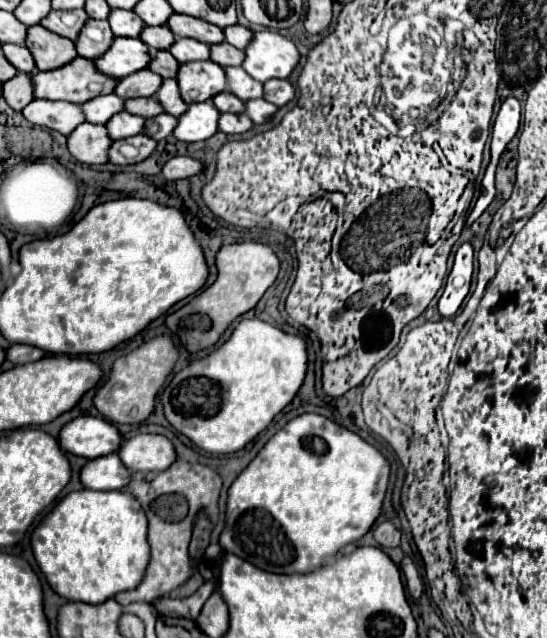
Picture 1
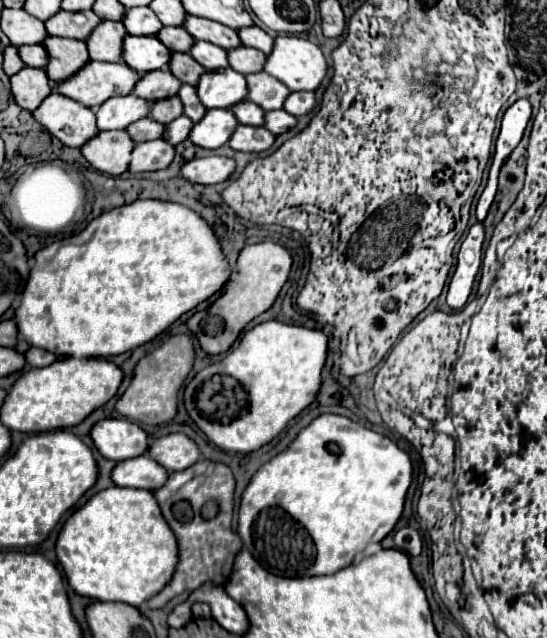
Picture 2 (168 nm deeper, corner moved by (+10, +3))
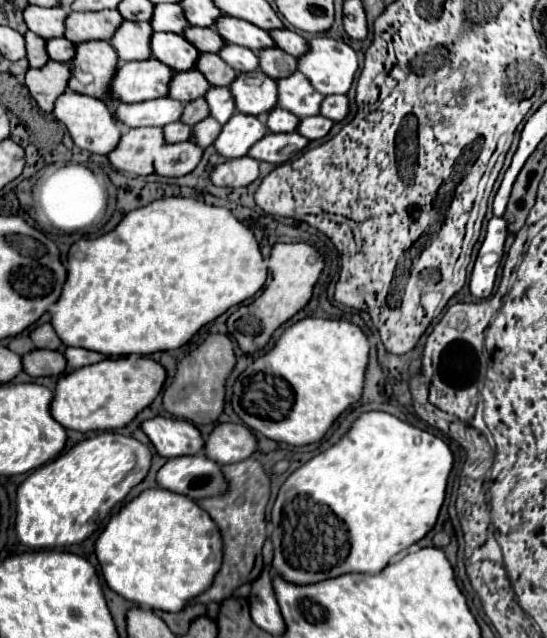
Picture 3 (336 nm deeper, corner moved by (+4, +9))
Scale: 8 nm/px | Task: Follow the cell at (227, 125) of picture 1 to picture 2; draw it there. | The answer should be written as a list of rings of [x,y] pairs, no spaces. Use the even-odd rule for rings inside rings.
[[[236,124],[228,144],[234,150],[242,152],[262,152],[268,150],[274,142],[274,134],[270,134],[262,126],[246,126],[246,124]]]

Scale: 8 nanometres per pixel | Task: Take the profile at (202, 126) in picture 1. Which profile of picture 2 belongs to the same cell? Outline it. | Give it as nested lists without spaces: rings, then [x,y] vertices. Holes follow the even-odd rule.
[[[210,108],[202,116],[202,120],[198,120],[190,128],[188,138],[196,146],[202,146],[202,148],[218,148],[228,142],[228,136],[232,136],[232,128],[236,124],[238,124],[238,120],[236,120],[236,116],[232,116],[230,110]]]

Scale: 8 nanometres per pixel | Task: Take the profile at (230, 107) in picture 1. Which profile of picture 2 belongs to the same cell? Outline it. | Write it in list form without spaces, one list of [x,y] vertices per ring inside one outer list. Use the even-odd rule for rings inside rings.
[[[240,100],[238,104],[234,104],[230,108],[234,112],[234,116],[238,118],[240,124],[252,124],[252,126],[262,126],[260,120],[264,116],[264,110],[256,104],[252,104],[250,100]]]

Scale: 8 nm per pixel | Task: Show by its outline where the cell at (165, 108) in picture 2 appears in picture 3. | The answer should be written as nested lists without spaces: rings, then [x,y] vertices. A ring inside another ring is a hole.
[[[198,98],[198,100],[190,102],[190,104],[186,104],[186,110],[184,110],[184,114],[182,114],[180,120],[184,124],[188,124],[188,126],[196,126],[198,122],[202,122],[208,116],[210,116],[208,104],[204,102],[204,98]]]

